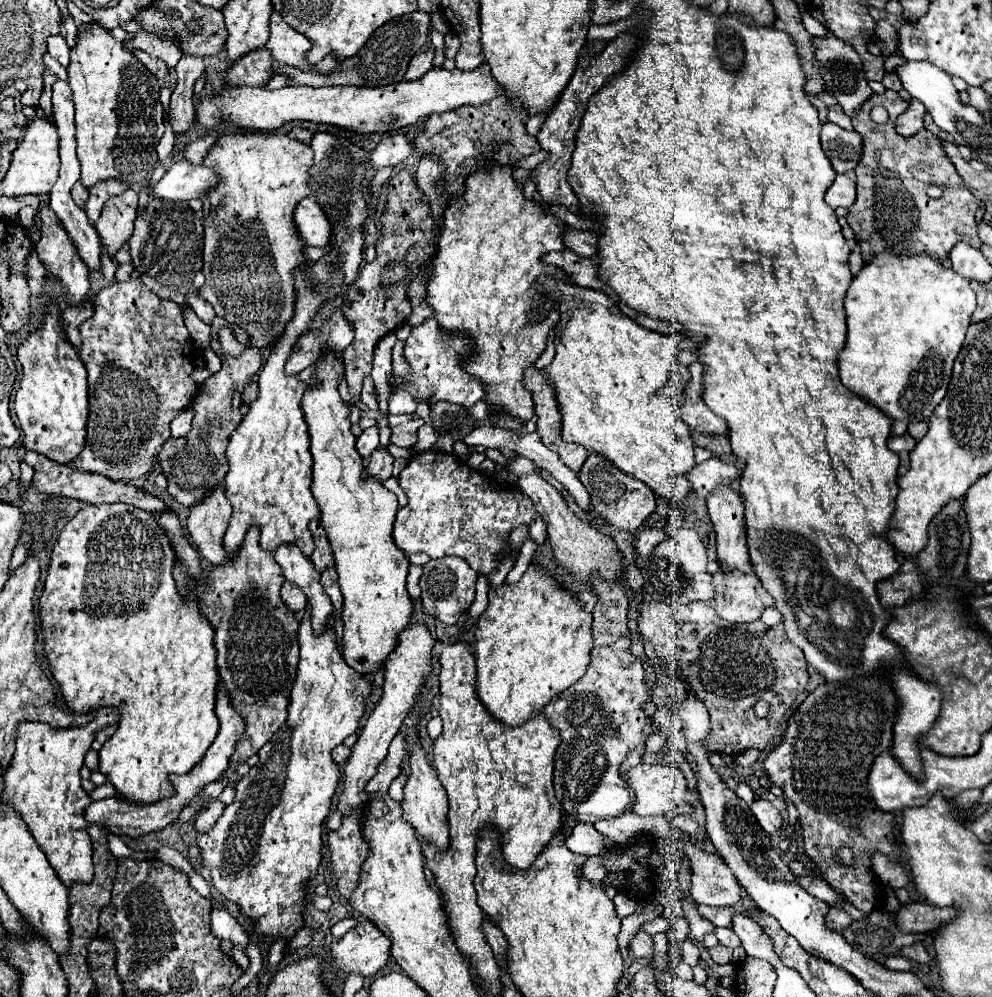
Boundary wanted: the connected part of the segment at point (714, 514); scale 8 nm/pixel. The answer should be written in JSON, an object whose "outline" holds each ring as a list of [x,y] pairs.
{"outline":[[[731,486],[717,488],[707,498],[707,512],[717,534],[717,560],[723,568],[745,574],[753,572],[753,566],[747,554],[743,510],[743,500]]]}

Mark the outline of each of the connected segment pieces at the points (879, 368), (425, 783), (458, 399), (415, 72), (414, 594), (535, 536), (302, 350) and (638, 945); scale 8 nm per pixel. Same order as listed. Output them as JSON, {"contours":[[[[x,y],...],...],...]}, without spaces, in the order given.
{"contours":[[[[881,256],[881,260],[873,260],[873,264],[863,266],[853,278],[845,296],[847,342],[837,356],[841,382],[891,420],[907,424],[913,420],[929,420],[947,392],[953,360],[963,346],[973,308],[975,292],[971,290],[969,280],[957,276],[947,262],[937,264],[937,260],[929,260],[929,256],[911,256],[909,260]]],[[[415,742],[409,748],[409,774],[407,774],[407,784],[403,788],[403,818],[417,830],[419,838],[425,838],[433,842],[439,848],[445,848],[449,844],[449,826],[447,826],[447,796],[445,788],[441,786],[435,768],[429,764],[427,754],[419,742]]],[[[433,318],[425,320],[425,324],[411,330],[411,336],[407,338],[403,350],[403,356],[411,366],[411,376],[403,378],[393,374],[389,380],[391,390],[395,388],[407,390],[417,404],[427,402],[429,406],[433,406],[435,402],[453,402],[465,408],[473,406],[483,398],[485,388],[481,388],[481,384],[477,384],[473,376],[461,372],[461,364],[457,364],[457,356],[461,356],[461,352],[469,352],[469,344],[465,344],[465,340],[449,340],[449,336],[445,336],[445,332],[437,328]]],[[[433,50],[419,52],[415,58],[411,58],[409,68],[407,68],[403,80],[417,80],[417,78],[421,78],[425,72],[429,72],[431,68],[433,68]]],[[[411,566],[409,576],[407,576],[407,592],[413,600],[419,600],[419,578],[421,578],[421,566]]],[[[537,518],[531,526],[529,526],[529,538],[533,542],[537,542],[539,546],[545,544],[545,536],[547,536],[547,528],[545,528],[545,522],[541,518]]],[[[339,308],[321,328],[315,328],[297,338],[297,344],[293,346],[291,356],[285,362],[285,374],[293,376],[305,370],[307,366],[315,364],[315,360],[321,356],[325,348],[337,350],[341,354],[341,350],[349,346],[351,340],[353,330],[349,328],[349,322],[343,318],[343,312]]],[[[639,930],[631,940],[631,952],[633,952],[633,960],[635,958],[649,958],[653,962],[653,938],[651,938],[651,934]]]]}

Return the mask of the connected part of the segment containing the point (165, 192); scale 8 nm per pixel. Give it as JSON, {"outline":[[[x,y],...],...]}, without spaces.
{"outline":[[[187,160],[175,162],[165,176],[153,186],[151,196],[161,196],[165,200],[193,200],[203,198],[213,190],[221,178],[207,166],[193,166]]]}

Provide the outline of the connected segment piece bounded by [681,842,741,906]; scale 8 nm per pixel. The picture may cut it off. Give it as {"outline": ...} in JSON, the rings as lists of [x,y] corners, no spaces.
{"outline":[[[691,842],[681,850],[691,860],[691,896],[697,904],[735,906],[741,900],[741,888],[719,854],[707,854]]]}

